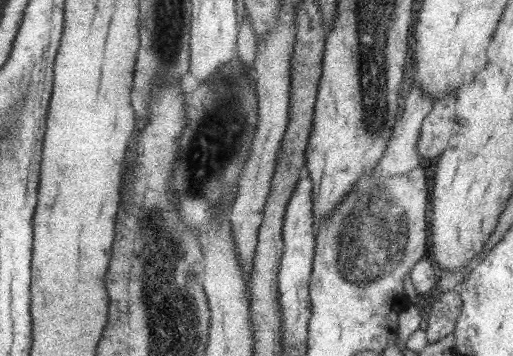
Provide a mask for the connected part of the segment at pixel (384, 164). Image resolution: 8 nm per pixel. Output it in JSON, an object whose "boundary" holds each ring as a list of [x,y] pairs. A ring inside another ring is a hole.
{"boundary":[[[418,84],[413,85],[404,103],[404,112],[400,115],[392,138],[384,147],[382,159],[378,163],[382,175],[404,175],[420,165],[420,154],[416,145],[421,135],[422,121],[430,113],[434,103],[430,94],[426,94]]]}

